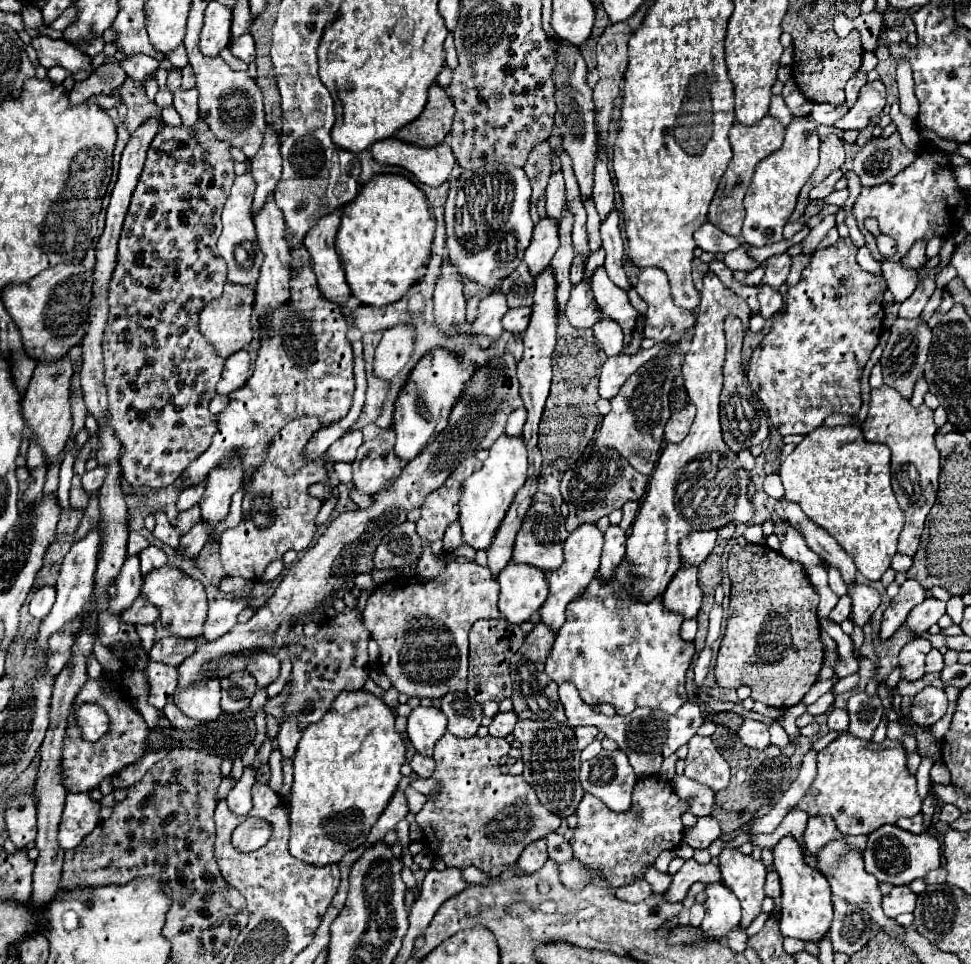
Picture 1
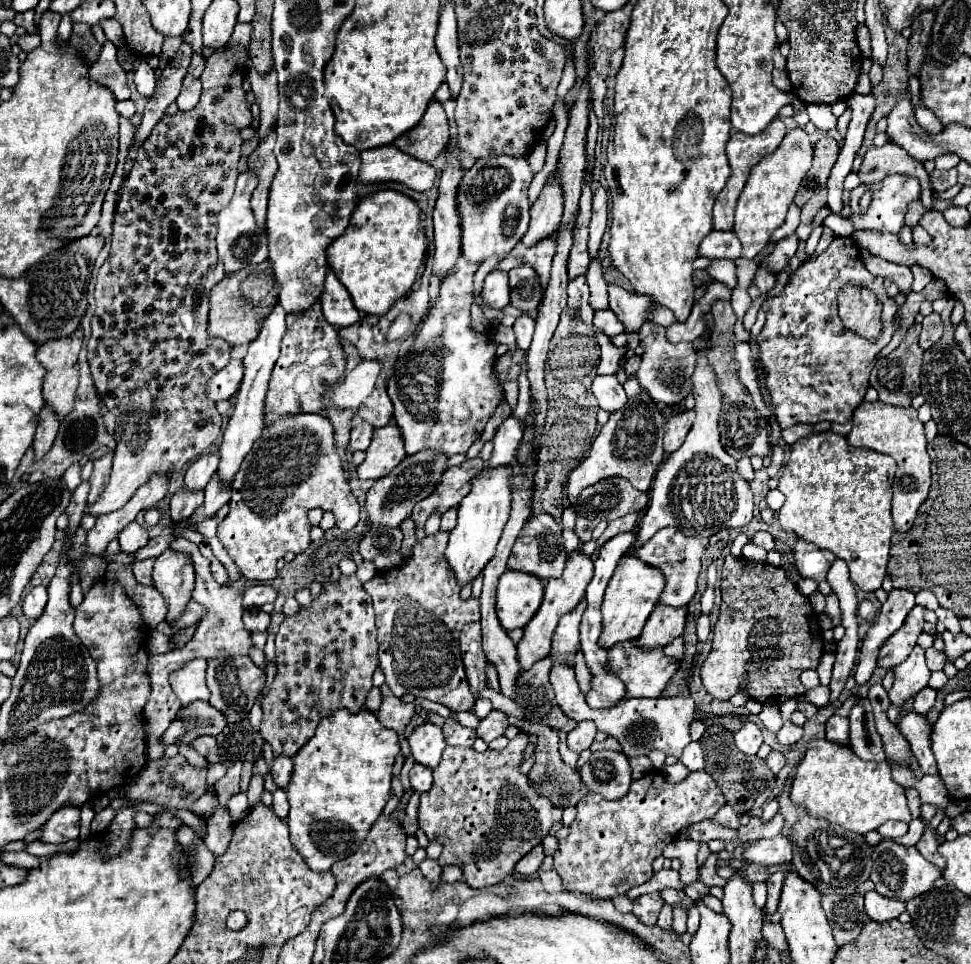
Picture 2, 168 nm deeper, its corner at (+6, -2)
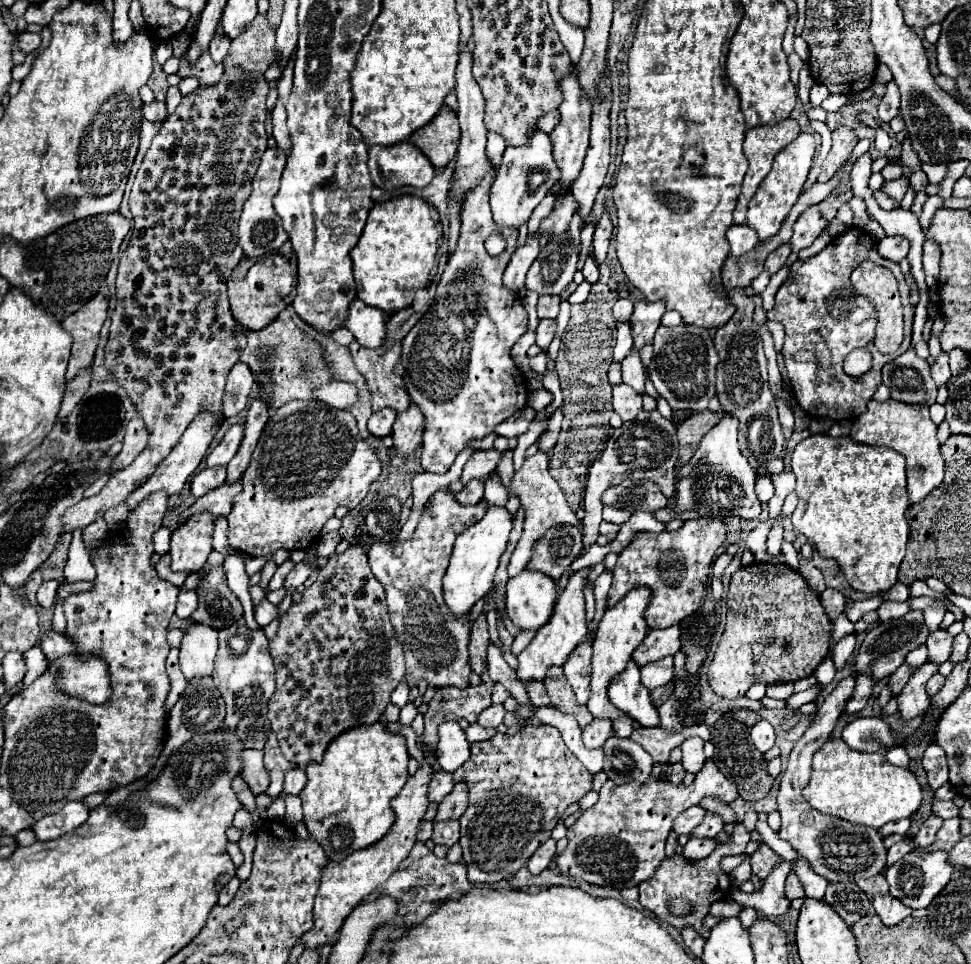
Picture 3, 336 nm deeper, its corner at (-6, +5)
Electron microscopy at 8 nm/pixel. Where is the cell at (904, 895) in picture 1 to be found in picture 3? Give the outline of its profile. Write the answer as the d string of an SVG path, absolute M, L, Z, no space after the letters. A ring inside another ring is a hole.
M886 894L886 896L874 896L872 898L872 906L874 906L876 914L880 916L882 924L888 926L888 928L900 924L906 916L912 914L912 908L900 904L900 900L896 900L890 894Z

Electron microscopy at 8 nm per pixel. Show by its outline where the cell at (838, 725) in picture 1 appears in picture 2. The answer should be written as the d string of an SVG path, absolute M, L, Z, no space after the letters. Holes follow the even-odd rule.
M832 715L826 723L825 735L828 741L848 743L848 719Z

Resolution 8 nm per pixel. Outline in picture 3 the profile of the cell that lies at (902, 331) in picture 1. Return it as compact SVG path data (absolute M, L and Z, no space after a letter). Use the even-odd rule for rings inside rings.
M910 348L894 360L898 368L882 368L882 380L890 388L890 398L904 404L932 406L936 402L936 384L930 376L930 364Z

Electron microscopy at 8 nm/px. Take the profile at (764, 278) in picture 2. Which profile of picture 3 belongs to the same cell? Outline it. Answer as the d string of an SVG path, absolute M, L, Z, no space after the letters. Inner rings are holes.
M782 244L780 248L776 248L776 250L766 258L766 272L770 272L770 274L778 272L778 270L784 266L786 258L790 256L790 252L792 252L790 244Z

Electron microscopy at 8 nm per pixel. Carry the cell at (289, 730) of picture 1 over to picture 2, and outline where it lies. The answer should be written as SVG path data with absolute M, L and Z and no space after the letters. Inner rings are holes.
M278 755L272 763L272 777L278 787L286 787L292 773L292 759L288 755Z

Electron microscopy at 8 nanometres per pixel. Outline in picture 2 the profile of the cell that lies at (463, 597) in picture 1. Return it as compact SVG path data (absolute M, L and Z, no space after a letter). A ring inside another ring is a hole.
M438 531L434 537L426 537L416 543L412 549L412 557L402 565L380 571L374 579L370 579L364 589L372 597L372 605L376 611L376 627L378 627L378 661L380 669L386 675L386 685L390 687L394 697L402 697L412 693L416 699L428 699L434 703L442 703L452 711L472 711L476 697L468 689L468 681L464 675L464 665L458 647L460 629L470 621L480 621L480 599L460 597L460 583L444 559L444 549L448 543L448 533Z

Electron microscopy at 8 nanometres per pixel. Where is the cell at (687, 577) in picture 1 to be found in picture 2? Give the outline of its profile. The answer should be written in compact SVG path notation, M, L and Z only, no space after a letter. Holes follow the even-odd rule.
M656 605L656 611L648 617L644 631L638 639L640 647L664 647L674 637L682 635L686 625L688 607L670 607L670 605Z

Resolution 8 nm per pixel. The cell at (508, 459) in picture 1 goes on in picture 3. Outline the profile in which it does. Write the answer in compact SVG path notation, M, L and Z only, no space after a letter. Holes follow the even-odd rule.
M490 506L486 516L480 522L472 524L456 538L456 544L450 556L450 566L444 574L444 600L454 618L468 616L472 606L480 598L490 594L494 586L494 574L498 568L498 560L500 560L500 554L506 550L510 530L512 530L512 518L508 510Z

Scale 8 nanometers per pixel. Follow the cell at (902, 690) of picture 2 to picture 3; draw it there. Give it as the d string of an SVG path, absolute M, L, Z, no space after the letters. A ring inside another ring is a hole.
M926 662L898 694L898 714L902 720L912 720L930 708L930 698L924 686L926 686L926 680L936 672L938 672L938 666Z

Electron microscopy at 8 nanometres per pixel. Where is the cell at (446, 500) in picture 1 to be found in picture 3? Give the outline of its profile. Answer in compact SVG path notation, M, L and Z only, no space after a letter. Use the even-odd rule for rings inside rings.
M488 448L488 450L478 450L470 456L470 460L466 462L464 466L464 472L462 472L462 482L468 484L472 478L480 478L484 480L490 472L496 470L496 464L500 460L500 452L496 452L494 448Z

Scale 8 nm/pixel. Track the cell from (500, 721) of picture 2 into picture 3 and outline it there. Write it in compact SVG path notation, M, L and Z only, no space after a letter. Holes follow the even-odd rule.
M492 704L490 708L486 708L478 716L478 724L484 726L484 728L498 728L502 724L502 720L504 720L504 714L506 714L506 710L504 710L502 704L498 704L498 706Z

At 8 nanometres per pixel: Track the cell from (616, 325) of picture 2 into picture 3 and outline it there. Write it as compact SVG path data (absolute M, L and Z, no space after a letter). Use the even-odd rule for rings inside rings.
M618 324L618 342L614 346L614 362L622 362L632 348L632 334L628 324Z

